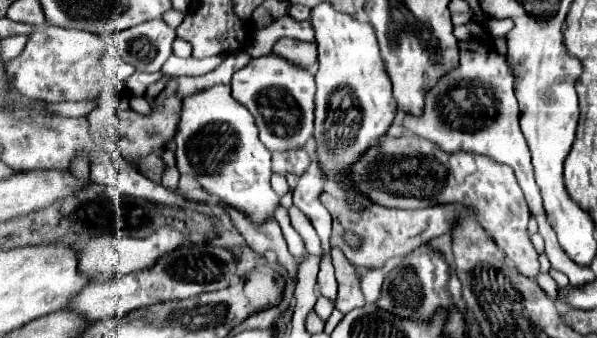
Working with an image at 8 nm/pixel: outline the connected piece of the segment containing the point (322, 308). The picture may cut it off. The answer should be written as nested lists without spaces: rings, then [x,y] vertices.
[[[320,295],[317,299],[316,308],[314,308],[314,311],[321,319],[326,321],[326,319],[330,317],[330,313],[334,311],[334,303],[332,303],[332,301],[328,301],[326,297]]]

